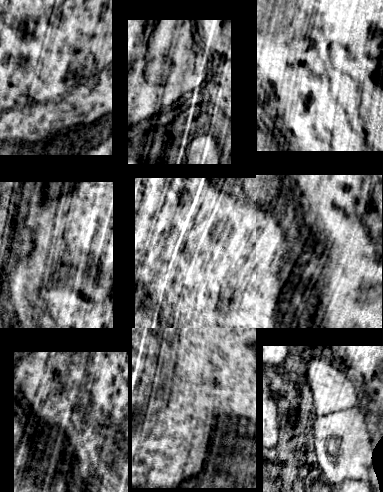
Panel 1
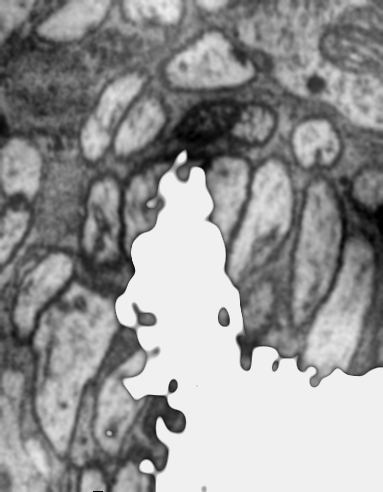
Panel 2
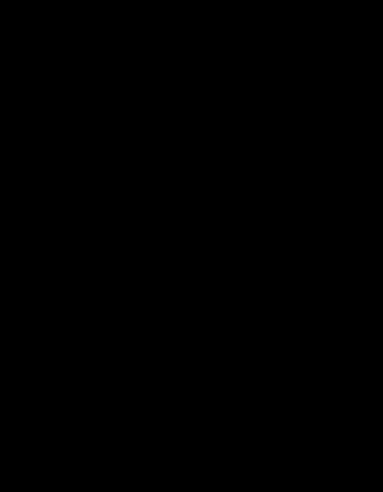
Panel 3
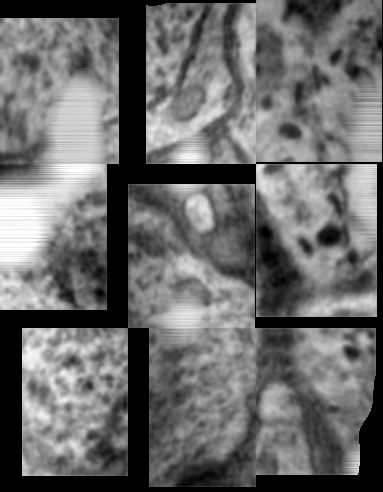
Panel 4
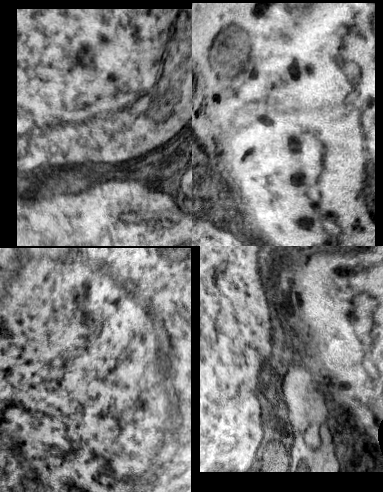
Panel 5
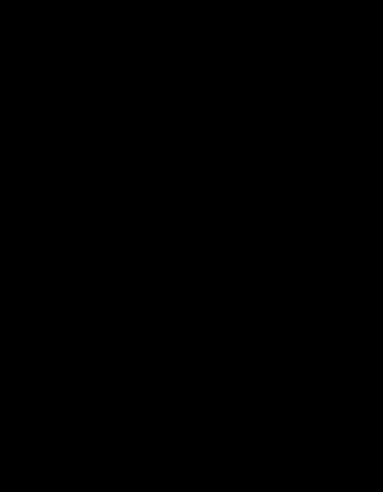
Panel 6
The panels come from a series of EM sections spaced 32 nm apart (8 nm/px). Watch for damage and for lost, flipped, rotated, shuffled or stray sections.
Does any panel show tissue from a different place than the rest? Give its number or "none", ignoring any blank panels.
2

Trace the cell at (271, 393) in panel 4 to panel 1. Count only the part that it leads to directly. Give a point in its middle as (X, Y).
(334, 393)

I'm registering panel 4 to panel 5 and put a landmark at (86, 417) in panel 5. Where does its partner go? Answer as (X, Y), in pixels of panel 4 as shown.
(91, 397)

